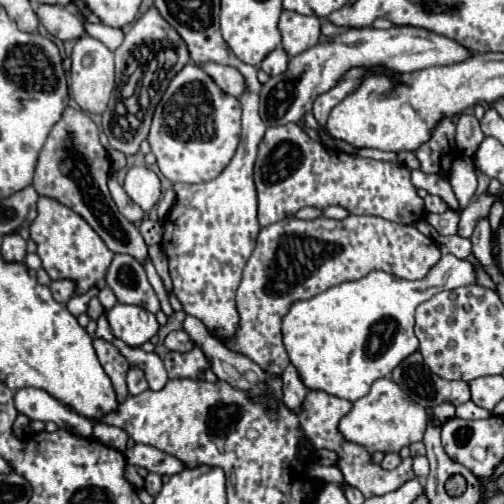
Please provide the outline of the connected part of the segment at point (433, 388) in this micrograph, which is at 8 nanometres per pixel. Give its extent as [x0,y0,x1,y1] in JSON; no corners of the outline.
[392,351,470,411]

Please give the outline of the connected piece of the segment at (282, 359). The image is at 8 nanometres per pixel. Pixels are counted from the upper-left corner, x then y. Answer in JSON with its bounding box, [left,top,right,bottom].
[222,215,440,375]

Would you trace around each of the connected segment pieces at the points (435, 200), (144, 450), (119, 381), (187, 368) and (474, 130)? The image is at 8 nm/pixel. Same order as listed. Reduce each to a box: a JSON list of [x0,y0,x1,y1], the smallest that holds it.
[[424,195,446,213],[124,445,184,475],[92,337,130,403],[164,345,210,379],[456,115,484,157]]

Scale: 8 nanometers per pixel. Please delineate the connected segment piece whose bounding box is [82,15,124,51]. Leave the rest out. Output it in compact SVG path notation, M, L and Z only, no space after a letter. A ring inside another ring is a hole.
M82 15L82 21L84 21L84 27L86 27L86 33L90 37L102 41L110 51L116 51L118 45L124 41L122 29L114 29L114 27L108 27L108 25L102 25L102 23L90 23L90 21L86 21L84 15Z

